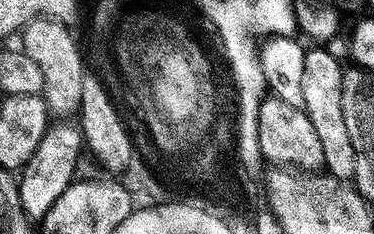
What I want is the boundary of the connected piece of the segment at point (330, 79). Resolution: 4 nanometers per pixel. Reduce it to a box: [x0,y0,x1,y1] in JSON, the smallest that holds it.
[301,50,356,180]

